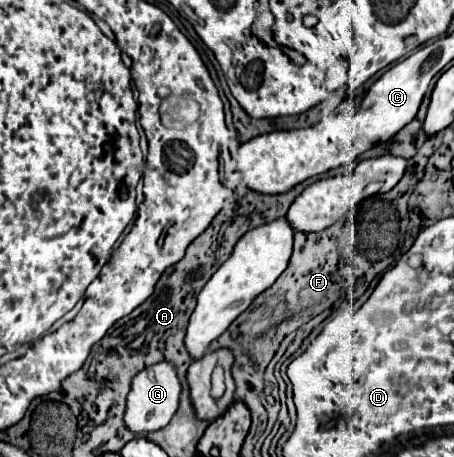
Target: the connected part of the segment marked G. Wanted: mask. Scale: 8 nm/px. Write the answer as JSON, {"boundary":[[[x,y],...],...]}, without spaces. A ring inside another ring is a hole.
{"boundary":[[[161,361],[161,363],[155,363],[151,367],[143,369],[141,373],[137,373],[133,377],[131,393],[127,395],[127,409],[125,409],[125,417],[123,417],[125,427],[135,435],[163,429],[177,411],[179,393],[181,393],[181,383],[179,383],[179,379],[175,375],[175,367],[171,363]]]}

